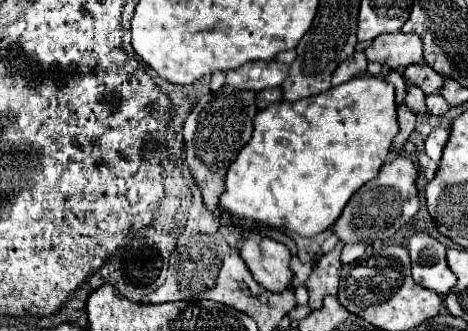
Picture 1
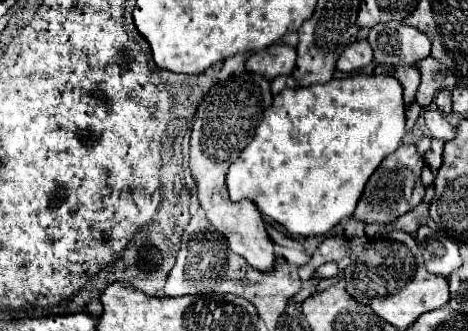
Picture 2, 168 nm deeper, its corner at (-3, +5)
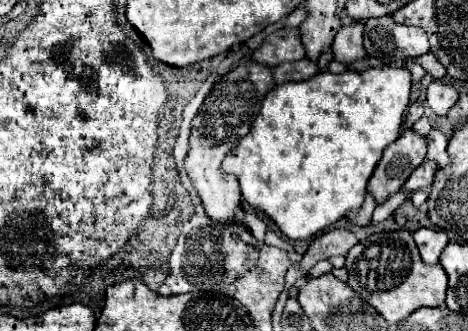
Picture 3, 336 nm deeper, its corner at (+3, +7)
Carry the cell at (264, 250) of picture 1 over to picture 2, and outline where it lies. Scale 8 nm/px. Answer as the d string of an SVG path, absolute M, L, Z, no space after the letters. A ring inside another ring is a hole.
M244 72L240 76L230 76L224 82L216 82L206 92L194 114L190 138L190 170L192 178L196 180L200 206L204 208L214 228L226 236L230 250L240 254L252 268L260 272L268 272L274 268L274 242L268 238L262 214L258 212L254 202L230 202L226 190L226 172L246 148L246 144L254 138L266 108L270 108L270 102L270 80L260 74Z

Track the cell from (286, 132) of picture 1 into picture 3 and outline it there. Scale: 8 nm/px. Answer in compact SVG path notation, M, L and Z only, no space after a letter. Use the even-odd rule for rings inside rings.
M396 66L344 74L324 72L304 82L280 84L268 92L250 132L224 158L222 170L238 178L244 202L272 218L286 238L312 238L348 210L356 210L362 204L366 182L382 158L382 150L400 134L402 116L410 100L410 86L410 72Z

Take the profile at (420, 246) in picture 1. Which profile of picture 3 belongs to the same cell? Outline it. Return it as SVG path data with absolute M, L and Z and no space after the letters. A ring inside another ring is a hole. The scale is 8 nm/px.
M418 228L414 232L414 242L416 242L418 250L420 250L420 256L422 256L424 264L438 264L440 254L448 246L448 236L444 232L440 232L440 230Z

